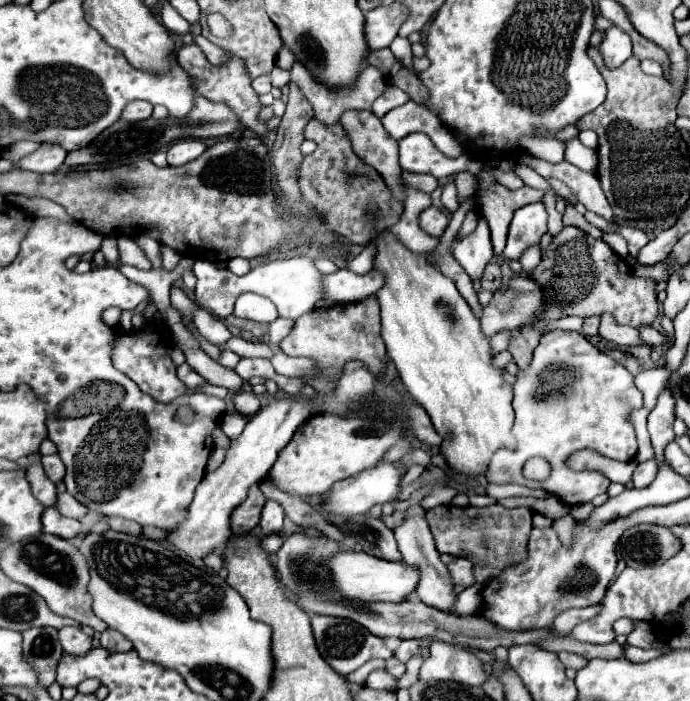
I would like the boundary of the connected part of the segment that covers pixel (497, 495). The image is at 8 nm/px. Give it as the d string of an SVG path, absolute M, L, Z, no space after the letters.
M488 484L486 486L486 496L494 498L494 500L502 500L502 498L510 498L510 496L534 496L534 498L548 498L550 494L544 490L530 490L524 486L516 486L516 484Z

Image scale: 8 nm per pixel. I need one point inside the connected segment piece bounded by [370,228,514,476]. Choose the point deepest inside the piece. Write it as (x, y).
(443, 358)

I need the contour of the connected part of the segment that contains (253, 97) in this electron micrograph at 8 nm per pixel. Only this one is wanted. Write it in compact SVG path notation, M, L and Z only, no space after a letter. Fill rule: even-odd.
M195 44L182 46L178 52L176 52L176 58L180 62L180 66L196 80L196 92L212 102L224 102L228 104L236 116L240 118L240 122L244 126L248 126L252 132L256 132L258 136L264 136L268 132L268 124L266 122L260 122L258 120L258 112L260 112L260 102L258 102L258 94L254 92L254 88L250 86L250 78L248 74L244 72L244 64L240 58L232 56L228 62L220 64L220 66L214 66L210 64L204 54L201 52L201 49ZM201 53L201 54L200 54Z

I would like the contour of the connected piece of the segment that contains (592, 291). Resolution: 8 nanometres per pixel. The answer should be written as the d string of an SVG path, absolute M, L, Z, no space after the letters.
M564 226L562 232L558 232L552 238L552 244L548 246L548 250L542 256L542 262L528 274L528 278L532 278L540 288L542 288L542 296L544 296L544 310L542 314L532 320L526 322L524 326L516 328L510 336L510 346L508 352L512 354L514 362L518 364L518 368L526 368L532 360L532 352L538 346L540 338L544 336L542 330L532 330L534 322L538 320L558 320L564 316L580 316L580 318L588 318L588 316L602 316L602 314L612 314L614 320L618 324L624 326L650 326L656 318L658 318L658 298L656 298L656 282L654 280L644 280L644 278L636 278L632 274L632 268L626 264L624 258L620 258L606 242L602 240L594 240L592 236L588 236L584 230L576 228L576 226Z

